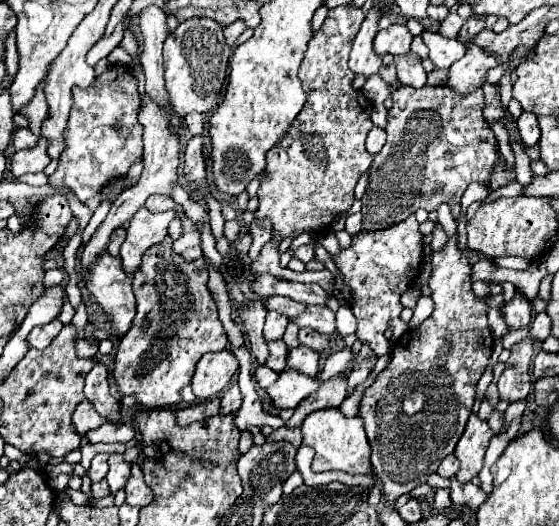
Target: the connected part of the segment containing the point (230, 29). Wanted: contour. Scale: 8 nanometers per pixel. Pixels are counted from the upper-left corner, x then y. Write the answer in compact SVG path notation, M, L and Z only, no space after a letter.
M235 21L233 24L223 28L225 41L229 46L234 46L237 38L246 29L246 25L243 21Z

